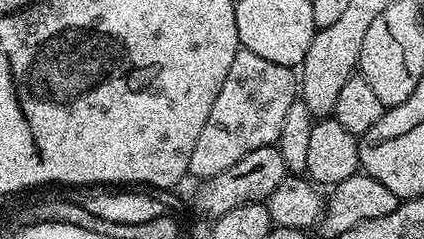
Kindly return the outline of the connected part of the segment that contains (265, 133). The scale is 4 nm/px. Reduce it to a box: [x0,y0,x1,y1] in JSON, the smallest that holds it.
[189,48,299,178]

